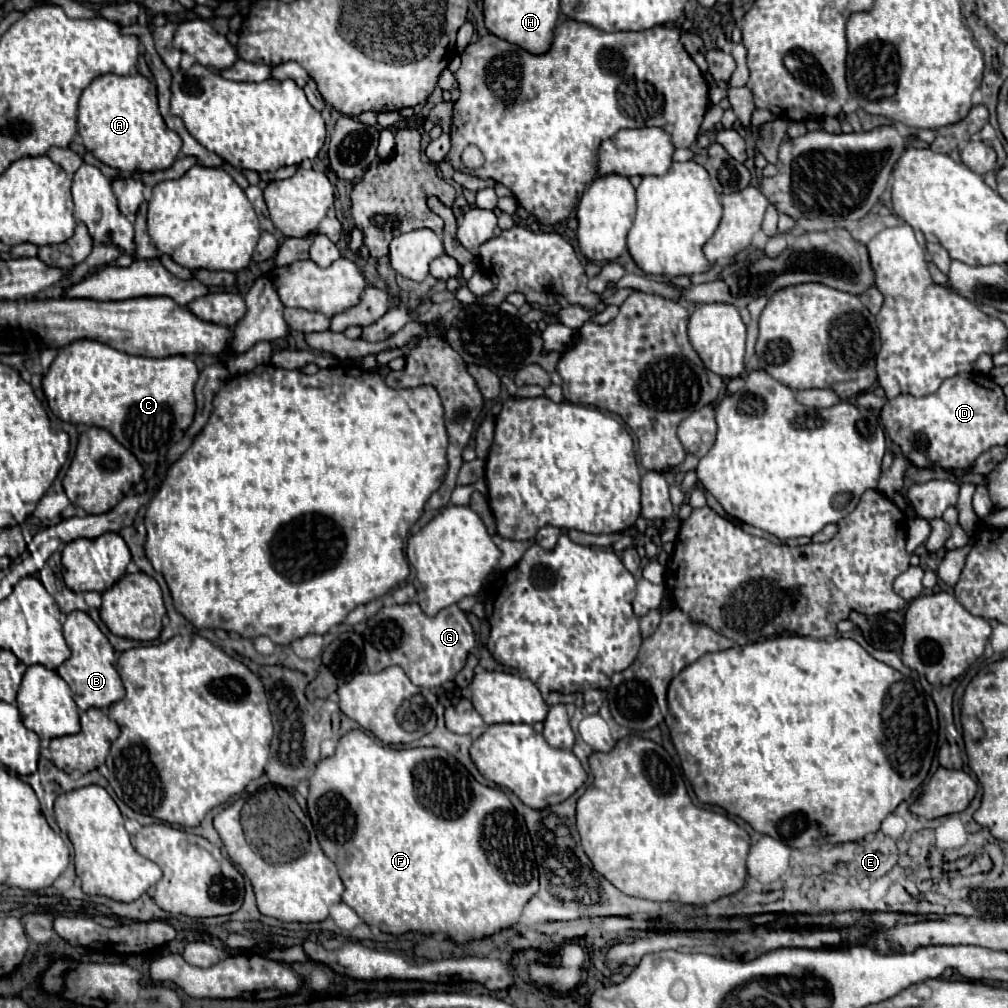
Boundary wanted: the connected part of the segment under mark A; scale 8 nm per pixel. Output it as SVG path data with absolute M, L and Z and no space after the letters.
M140 73L136 75L100 75L80 97L78 107L78 133L84 147L102 163L120 169L122 173L134 171L162 171L168 169L182 147L176 131L168 129L156 99L156 85Z

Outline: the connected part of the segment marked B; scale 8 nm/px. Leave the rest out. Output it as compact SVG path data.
M72 611L64 621L64 639L72 651L70 659L66 659L56 671L58 675L70 685L74 693L74 701L80 707L80 711L86 711L90 707L110 707L112 703L124 699L126 691L122 685L122 679L116 671L116 655L108 641L108 637L98 629L98 625L84 613L84 611Z

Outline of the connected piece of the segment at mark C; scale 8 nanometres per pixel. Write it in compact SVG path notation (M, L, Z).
M80 339L58 351L56 359L52 361L48 373L42 379L42 387L48 399L48 407L56 417L70 423L106 427L130 453L136 455L140 463L156 465L166 459L168 449L184 437L184 431L194 421L196 379L198 379L198 369L194 361L188 357L182 357L182 355L164 357L164 359L136 357L136 355L116 351L98 341Z

